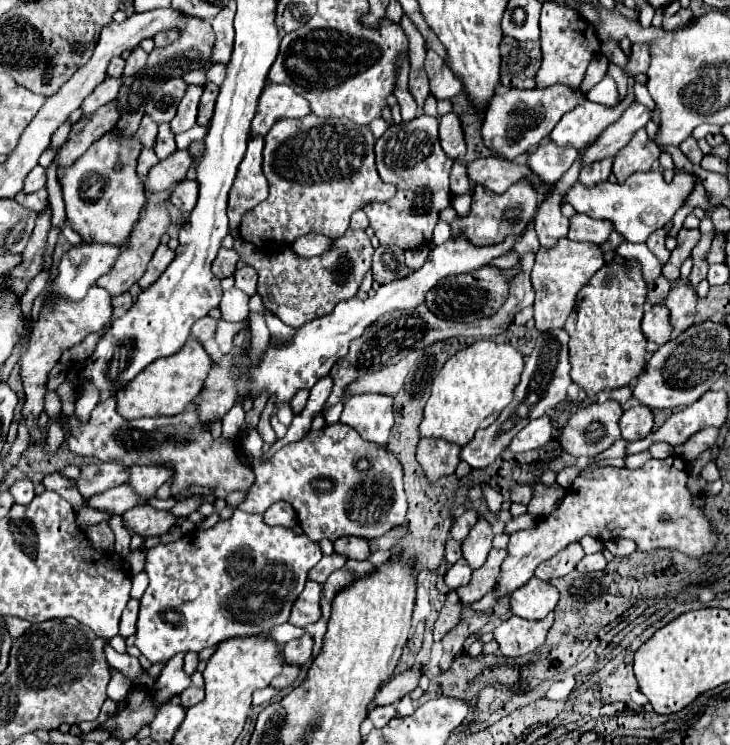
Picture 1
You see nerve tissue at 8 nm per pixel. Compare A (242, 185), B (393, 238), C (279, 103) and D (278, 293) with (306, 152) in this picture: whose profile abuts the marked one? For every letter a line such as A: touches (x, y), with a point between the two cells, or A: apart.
A: touches (267, 185)
B: touches (381, 179)
C: touches (284, 118)
D: touches (259, 248)

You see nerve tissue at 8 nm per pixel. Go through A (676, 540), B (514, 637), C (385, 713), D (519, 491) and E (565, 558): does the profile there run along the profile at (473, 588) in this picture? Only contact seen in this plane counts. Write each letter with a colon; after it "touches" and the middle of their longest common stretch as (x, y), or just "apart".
A: touches (500, 568)
B: apart
C: apart
D: apart
E: apart

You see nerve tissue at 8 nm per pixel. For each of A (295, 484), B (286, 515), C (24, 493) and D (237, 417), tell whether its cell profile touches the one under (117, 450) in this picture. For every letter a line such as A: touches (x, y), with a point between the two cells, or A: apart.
A: touches (254, 479)
B: apart
C: apart
D: touches (228, 439)

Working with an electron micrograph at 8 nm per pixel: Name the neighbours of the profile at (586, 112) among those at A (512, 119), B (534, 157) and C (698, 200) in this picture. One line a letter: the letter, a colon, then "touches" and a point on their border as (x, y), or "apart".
A: touches (564, 114)
B: touches (565, 145)
C: apart

